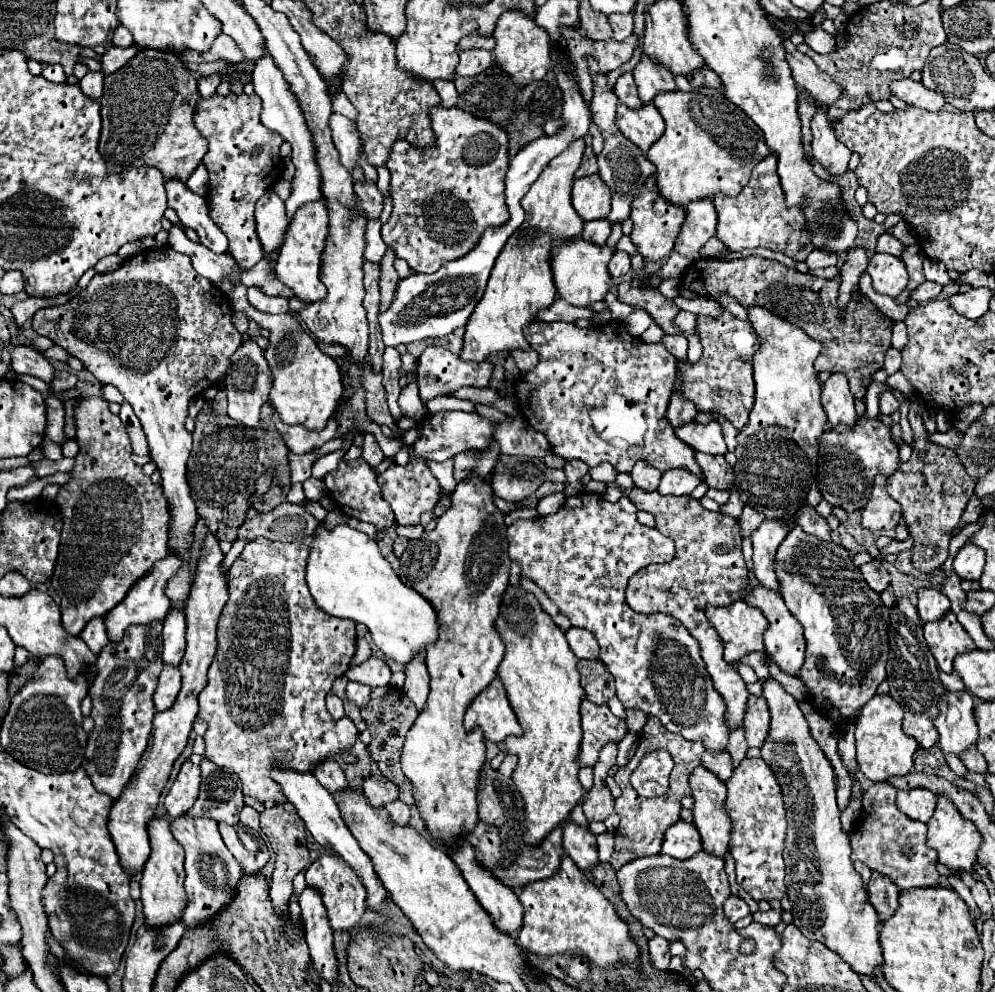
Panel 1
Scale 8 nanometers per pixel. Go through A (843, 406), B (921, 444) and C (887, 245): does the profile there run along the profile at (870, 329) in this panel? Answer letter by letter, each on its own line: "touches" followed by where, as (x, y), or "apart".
A: touches (848, 381)
B: apart
C: apart

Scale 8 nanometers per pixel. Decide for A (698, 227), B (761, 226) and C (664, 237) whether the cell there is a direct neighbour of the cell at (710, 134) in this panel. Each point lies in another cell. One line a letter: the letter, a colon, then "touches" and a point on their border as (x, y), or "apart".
A: touches (697, 201)
B: touches (747, 180)
C: touches (663, 198)

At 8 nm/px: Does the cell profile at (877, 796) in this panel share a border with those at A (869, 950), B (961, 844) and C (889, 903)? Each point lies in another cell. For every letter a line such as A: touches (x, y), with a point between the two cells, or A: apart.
A: touches (851, 848)
B: touches (930, 846)
C: touches (887, 877)

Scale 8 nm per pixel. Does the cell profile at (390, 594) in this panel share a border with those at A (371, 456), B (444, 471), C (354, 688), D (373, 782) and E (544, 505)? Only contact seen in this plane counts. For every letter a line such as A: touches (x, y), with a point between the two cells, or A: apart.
A: apart
B: apart
C: apart
D: apart
E: apart

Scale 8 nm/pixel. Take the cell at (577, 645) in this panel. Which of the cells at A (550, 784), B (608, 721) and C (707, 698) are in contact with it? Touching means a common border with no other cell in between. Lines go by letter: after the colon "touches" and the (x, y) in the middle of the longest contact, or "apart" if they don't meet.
A: touches (570, 647)
B: apart
C: touches (593, 635)

